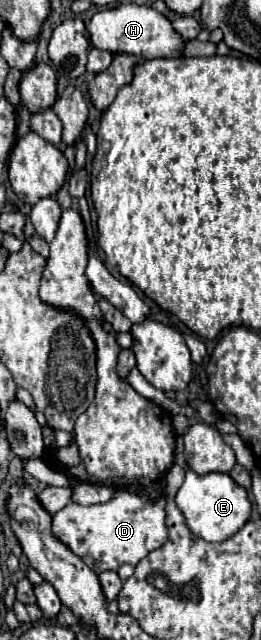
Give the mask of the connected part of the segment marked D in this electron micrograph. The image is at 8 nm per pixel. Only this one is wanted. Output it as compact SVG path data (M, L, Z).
M119 490L105 504L67 504L53 516L53 534L61 538L83 562L95 572L117 570L121 564L137 564L151 550L161 548L167 542L167 496L159 496L155 502L143 500L137 494Z

